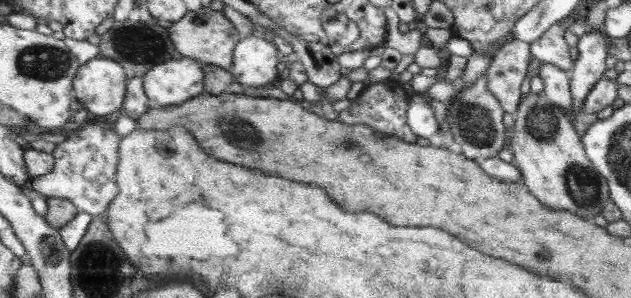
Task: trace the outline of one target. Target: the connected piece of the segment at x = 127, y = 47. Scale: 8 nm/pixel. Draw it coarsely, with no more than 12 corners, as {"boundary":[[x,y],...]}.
{"boundary":[[116,20],[101,37],[101,57],[130,79],[181,57],[167,24]]}

